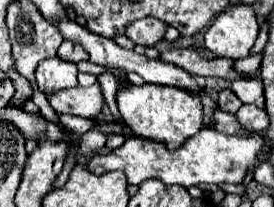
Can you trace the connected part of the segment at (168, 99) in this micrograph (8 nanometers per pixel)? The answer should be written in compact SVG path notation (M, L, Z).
M126 84L116 94L118 110L122 120L140 138L164 142L170 150L178 148L186 138L194 136L202 126L202 96L174 86L152 86L152 84Z

